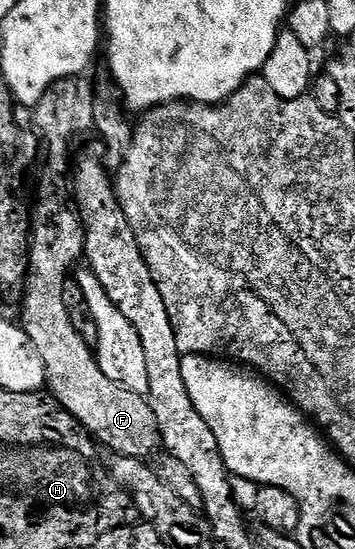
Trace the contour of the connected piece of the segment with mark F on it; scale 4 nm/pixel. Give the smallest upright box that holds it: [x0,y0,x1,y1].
[22,77,158,460]

